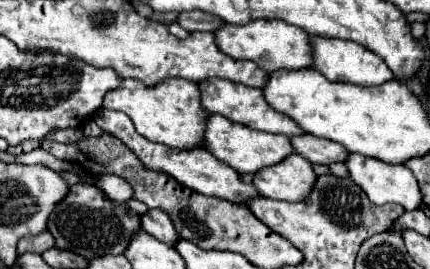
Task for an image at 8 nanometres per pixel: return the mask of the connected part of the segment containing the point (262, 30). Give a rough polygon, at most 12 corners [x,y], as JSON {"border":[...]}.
{"border":[[281,19],[223,23],[219,49],[263,71],[311,67],[309,35]]}

